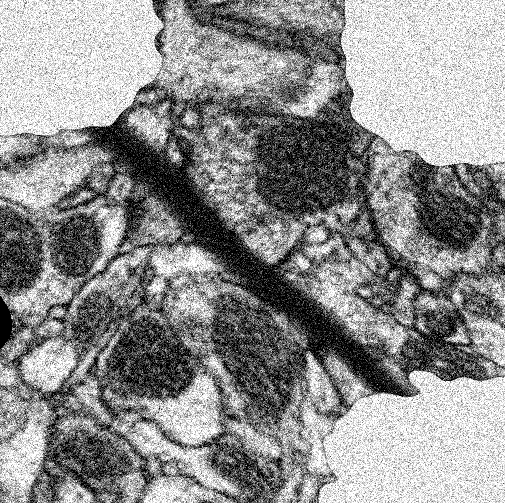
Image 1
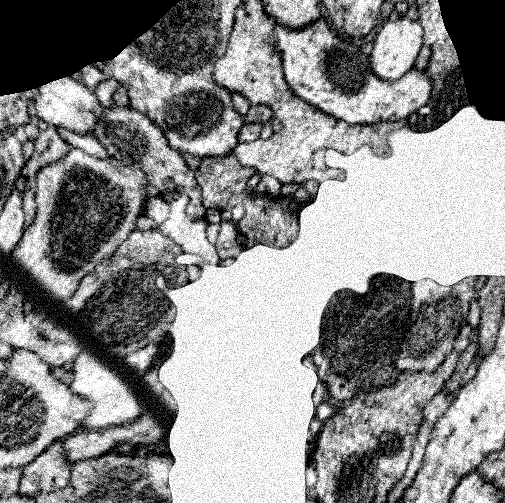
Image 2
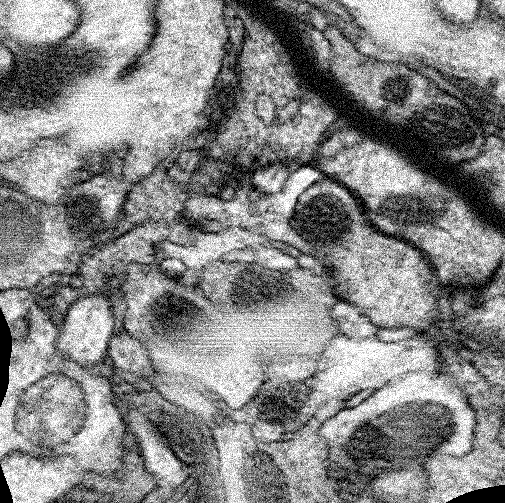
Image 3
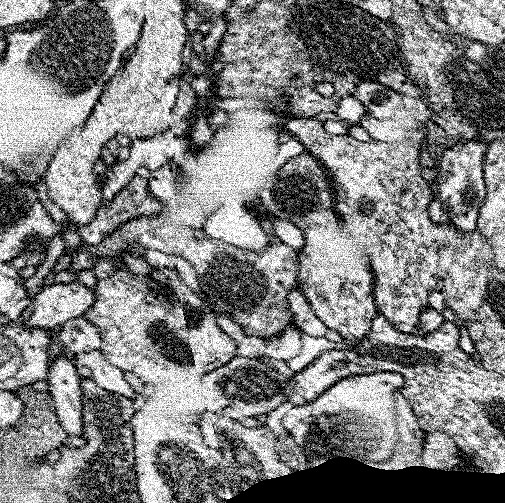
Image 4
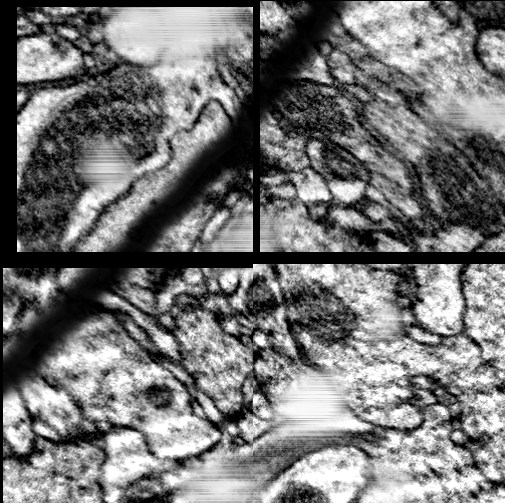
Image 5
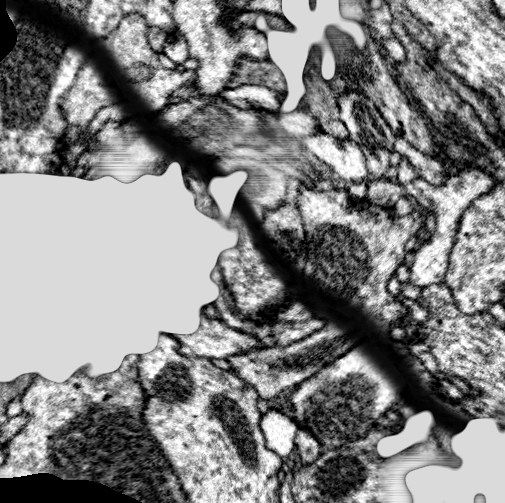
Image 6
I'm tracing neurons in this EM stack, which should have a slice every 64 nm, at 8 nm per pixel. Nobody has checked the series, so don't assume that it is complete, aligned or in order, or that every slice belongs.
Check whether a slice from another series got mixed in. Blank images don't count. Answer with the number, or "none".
none

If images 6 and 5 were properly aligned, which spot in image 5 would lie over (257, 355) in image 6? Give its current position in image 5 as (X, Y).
(234, 454)

